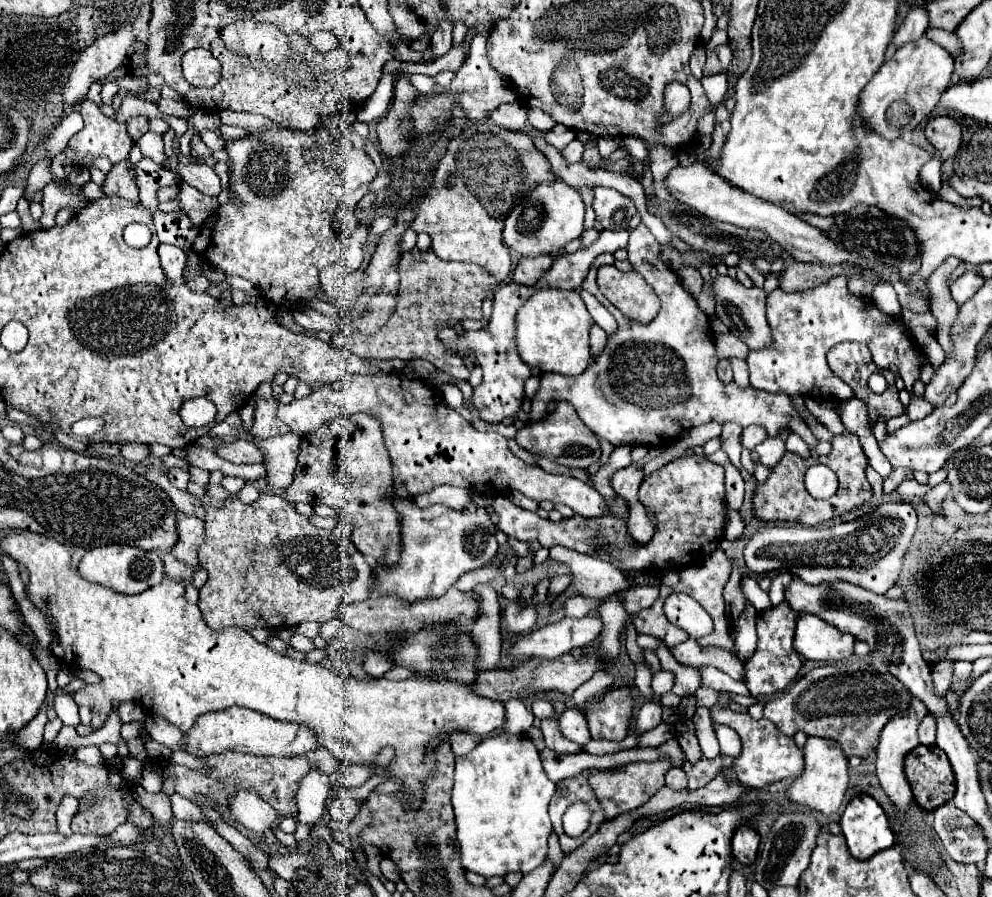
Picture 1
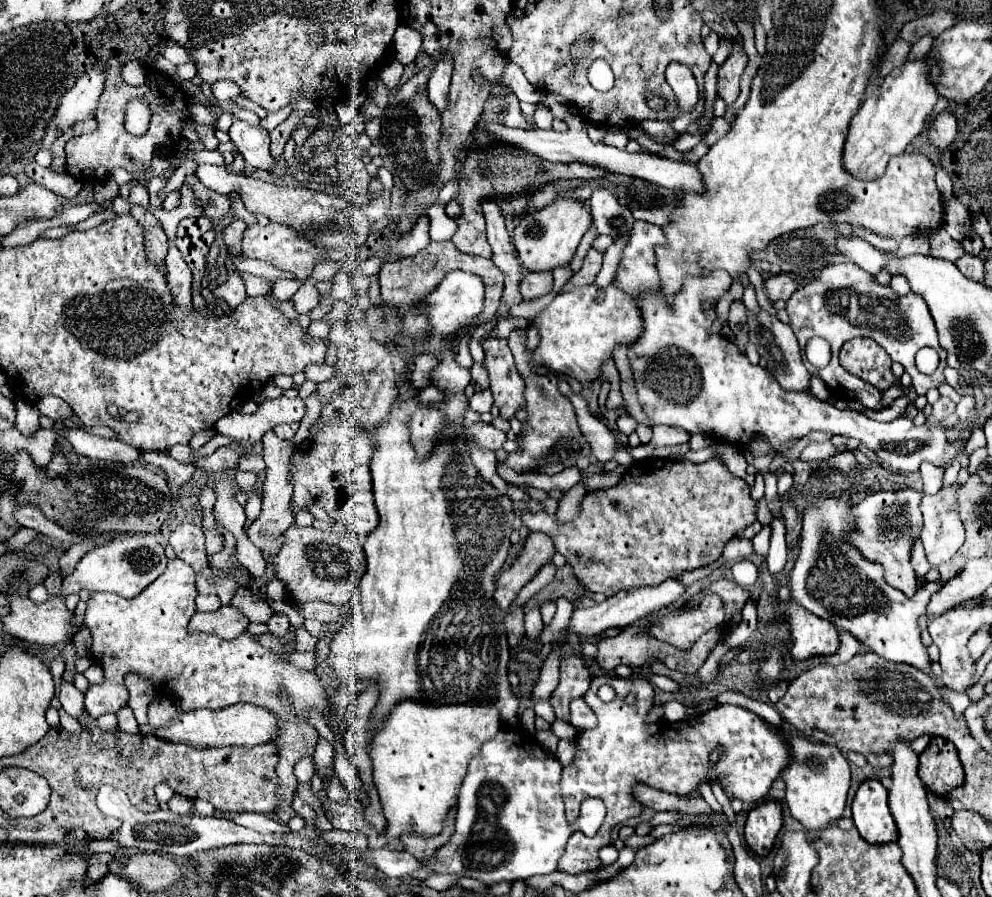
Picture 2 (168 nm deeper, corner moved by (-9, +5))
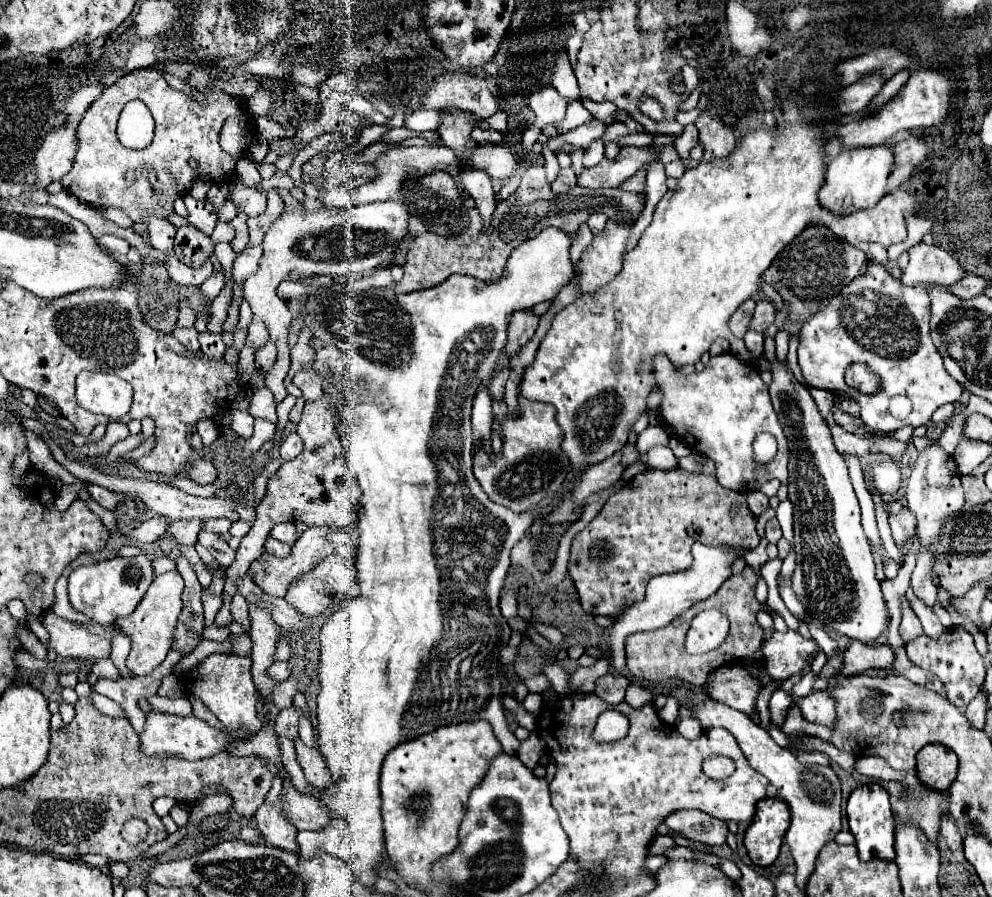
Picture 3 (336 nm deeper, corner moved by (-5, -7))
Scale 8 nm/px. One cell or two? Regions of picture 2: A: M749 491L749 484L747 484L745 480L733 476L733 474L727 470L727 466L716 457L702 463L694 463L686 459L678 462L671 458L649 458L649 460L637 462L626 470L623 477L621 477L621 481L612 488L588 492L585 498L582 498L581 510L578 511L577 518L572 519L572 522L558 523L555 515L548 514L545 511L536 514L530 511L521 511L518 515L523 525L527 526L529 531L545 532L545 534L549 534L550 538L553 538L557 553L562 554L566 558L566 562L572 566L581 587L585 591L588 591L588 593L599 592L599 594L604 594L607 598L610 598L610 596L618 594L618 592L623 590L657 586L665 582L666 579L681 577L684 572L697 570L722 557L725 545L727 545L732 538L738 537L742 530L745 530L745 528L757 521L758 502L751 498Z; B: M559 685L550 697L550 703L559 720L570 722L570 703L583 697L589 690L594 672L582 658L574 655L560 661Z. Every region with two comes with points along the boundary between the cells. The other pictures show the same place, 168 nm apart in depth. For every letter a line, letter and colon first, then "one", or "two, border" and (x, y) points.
A: one
B: one

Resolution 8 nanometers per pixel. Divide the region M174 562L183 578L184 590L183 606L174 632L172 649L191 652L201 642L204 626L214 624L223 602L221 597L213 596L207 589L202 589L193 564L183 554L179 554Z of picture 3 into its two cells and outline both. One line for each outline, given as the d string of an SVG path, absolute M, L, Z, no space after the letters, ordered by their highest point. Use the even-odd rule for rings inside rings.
M179 554L174 562L176 569L183 578L184 590L182 595L183 606L174 632L175 638L172 649L191 652L201 642L204 628L204 610L200 598L202 587L197 580L195 570L193 570L193 564L183 554Z
M202 589L200 598L204 610L204 626L211 626L214 624L216 614L219 612L221 605L223 604L222 598L213 596L207 589Z

